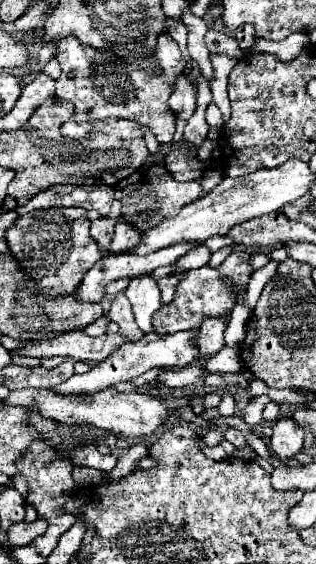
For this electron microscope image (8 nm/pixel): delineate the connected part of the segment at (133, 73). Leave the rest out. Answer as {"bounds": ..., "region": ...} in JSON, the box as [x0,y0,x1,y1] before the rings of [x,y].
{"bounds":[56,33,184,143],"region":[[[162,33],[158,37],[156,45],[156,63],[162,69],[162,75],[152,75],[148,71],[134,69],[126,59],[120,59],[118,55],[108,55],[106,51],[96,51],[94,47],[82,45],[76,37],[64,39],[58,47],[58,63],[62,67],[62,75],[56,79],[56,97],[70,101],[74,105],[74,115],[68,123],[60,127],[62,137],[66,139],[88,139],[90,127],[94,121],[106,119],[106,117],[118,117],[118,119],[134,119],[142,121],[146,127],[152,129],[158,143],[170,143],[174,135],[174,113],[168,107],[168,95],[172,93],[172,83],[176,75],[184,71],[184,59],[180,55],[180,49],[176,41]]]}

